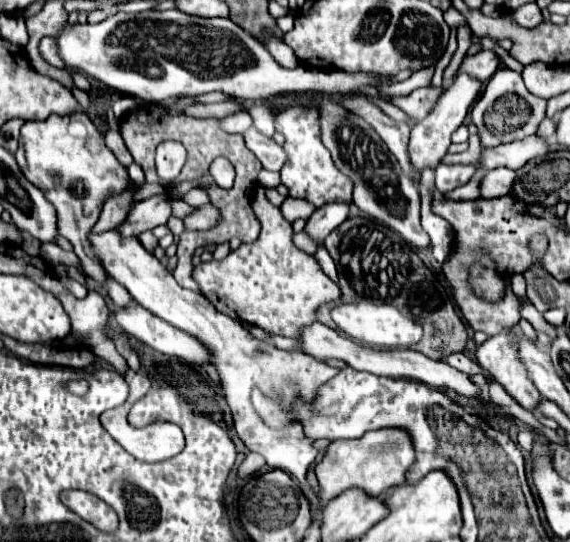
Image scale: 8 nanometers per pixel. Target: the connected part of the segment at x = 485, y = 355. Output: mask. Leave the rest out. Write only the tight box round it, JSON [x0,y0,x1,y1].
[477,335,543,411]

